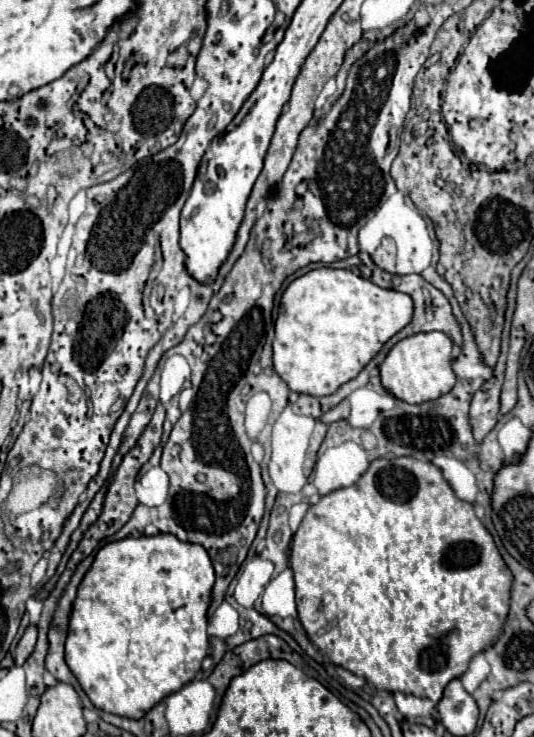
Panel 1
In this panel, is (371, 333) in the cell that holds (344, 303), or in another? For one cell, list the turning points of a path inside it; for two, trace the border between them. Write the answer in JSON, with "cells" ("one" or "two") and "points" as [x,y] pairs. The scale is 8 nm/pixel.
{"cells":"one","points":[[366,307]]}

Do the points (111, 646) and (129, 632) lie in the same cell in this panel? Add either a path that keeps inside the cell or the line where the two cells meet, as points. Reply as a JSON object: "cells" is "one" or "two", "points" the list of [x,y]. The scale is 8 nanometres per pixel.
{"cells":"one","points":[[111,647]]}

